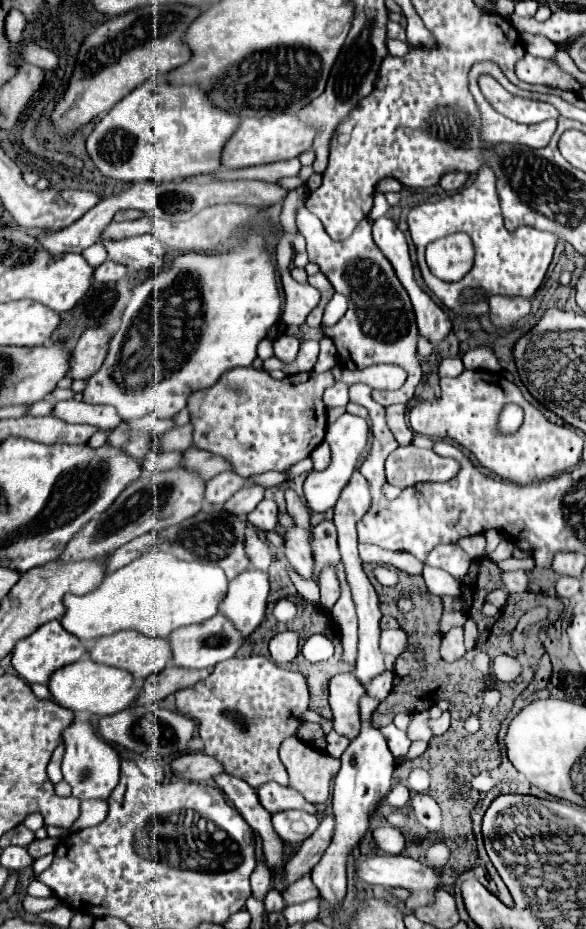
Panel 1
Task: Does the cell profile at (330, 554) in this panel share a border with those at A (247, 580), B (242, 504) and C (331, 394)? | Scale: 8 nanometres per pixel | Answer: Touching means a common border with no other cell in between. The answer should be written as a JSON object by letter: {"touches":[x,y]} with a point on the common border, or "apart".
{"A":"apart","B":"apart","C":"apart"}

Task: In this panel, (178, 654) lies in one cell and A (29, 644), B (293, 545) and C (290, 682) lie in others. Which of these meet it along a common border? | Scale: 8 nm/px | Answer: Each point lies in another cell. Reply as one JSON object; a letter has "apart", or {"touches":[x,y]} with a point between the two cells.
{"A":"apart","B":"apart","C":{"touches":[225,660]}}

